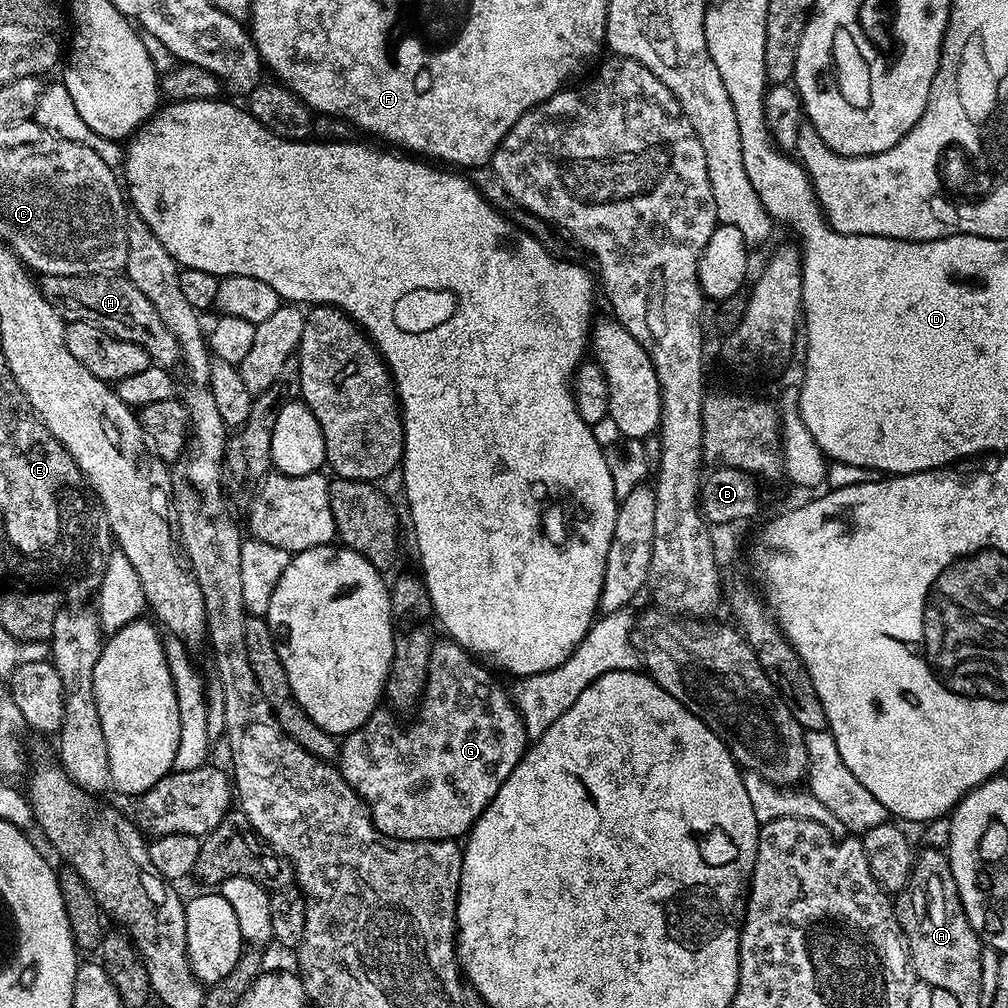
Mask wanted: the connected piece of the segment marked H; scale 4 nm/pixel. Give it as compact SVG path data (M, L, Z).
M127 275L46 276L39 281L39 285L40 293L44 295L46 302L50 302L50 306L54 306L54 310L68 324L90 322L94 326L106 330L106 334L110 334L114 338L134 342L147 350L149 361L157 368L172 370L175 369L175 364L181 363L178 338L174 334L170 334L170 326L166 326L166 322L162 322L162 317L158 315L158 310L154 310L154 302L150 302L150 298L146 298L146 294L142 294L142 290L138 290L138 286L134 286L134 282L130 282Z

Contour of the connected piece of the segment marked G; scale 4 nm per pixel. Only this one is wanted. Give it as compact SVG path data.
M437 639L432 645L428 681L415 713L416 721L409 728L403 728L391 711L377 710L362 727L347 733L338 748L340 776L363 798L372 825L395 840L456 840L463 837L483 814L494 794L498 794L502 782L510 778L510 770L518 766L530 744L509 689L507 692L491 676L493 673L459 644L443 639Z

